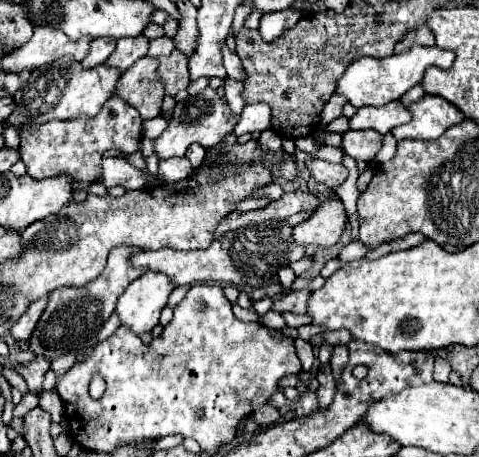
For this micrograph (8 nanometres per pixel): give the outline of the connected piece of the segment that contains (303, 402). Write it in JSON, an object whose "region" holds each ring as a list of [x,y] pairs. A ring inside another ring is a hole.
{"region":[[[313,391],[303,393],[303,395],[299,397],[297,405],[295,405],[295,415],[301,417],[301,415],[309,415],[309,413],[313,413],[313,411],[317,411],[317,395],[315,395]]]}

